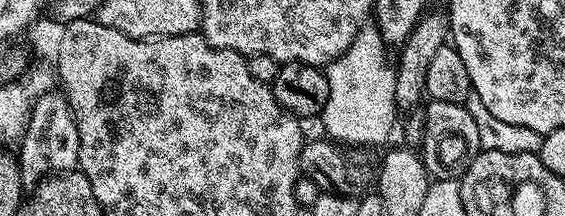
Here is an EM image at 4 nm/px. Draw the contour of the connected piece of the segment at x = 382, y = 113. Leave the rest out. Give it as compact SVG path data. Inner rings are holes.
M366 24L361 27L361 31L355 36L351 48L347 48L345 54L341 54L335 61L329 63L327 67L327 77L329 80L329 95L325 110L319 115L320 121L325 121L325 130L330 139L338 143L355 142L385 142L389 138L389 133L394 133L396 123L399 118L397 101L395 100L395 76L396 69L391 65L391 58L388 58L385 41L382 40L376 25Z

